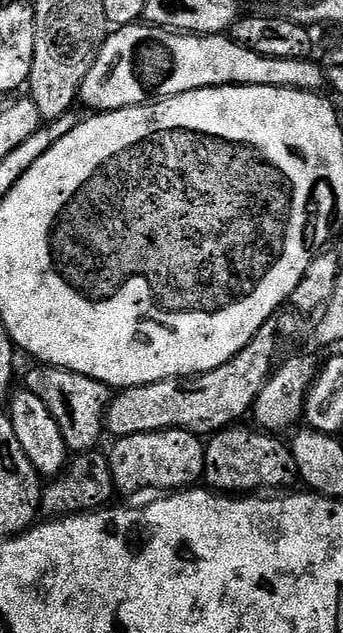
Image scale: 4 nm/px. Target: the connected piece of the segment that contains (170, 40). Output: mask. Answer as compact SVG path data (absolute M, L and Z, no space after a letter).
M137 22L135 24L127 24L124 28L116 28L115 30L112 30L112 33L110 33L105 40L103 37L98 51L91 57L90 63L83 73L78 89L78 100L80 104L82 102L86 107L92 108L88 110L99 114L101 112L117 112L123 108L136 108L139 104L146 104L170 96L177 96L183 92L193 92L194 90L202 90L203 88L227 88L229 86L239 86L241 84L249 84L250 86L274 86L275 88L300 88L303 92L319 93L326 84L324 69L319 63L311 64L310 61L311 59L308 58L293 58L287 60L286 58L274 58L273 56L259 56L254 50L250 50L246 46L237 44L235 40L224 34L217 34L215 36L193 36L183 32L174 32L167 28L154 28L147 22Z

